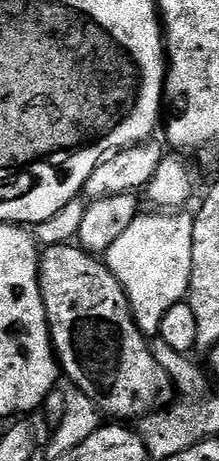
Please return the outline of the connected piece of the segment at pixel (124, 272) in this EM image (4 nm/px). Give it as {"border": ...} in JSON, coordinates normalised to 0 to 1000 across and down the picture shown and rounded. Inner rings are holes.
{"border":[[[694,460],[621,466],[575,503],[502,529],[466,551],[466,566],[502,581],[516,599],[557,616],[584,642],[584,664],[662,731],[703,733],[726,727],[740,685],[795,659],[836,653],[863,629],[863,607],[877,597],[877,540],[886,538],[886,473],[858,460]]]}

